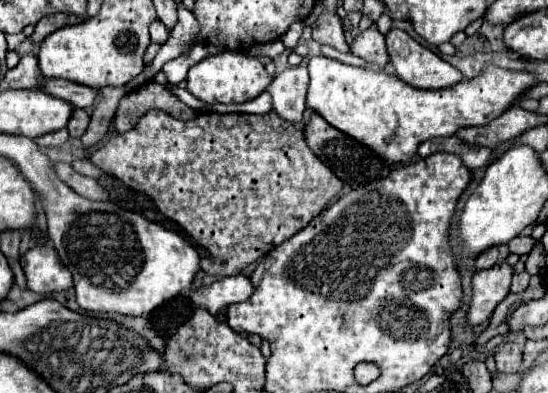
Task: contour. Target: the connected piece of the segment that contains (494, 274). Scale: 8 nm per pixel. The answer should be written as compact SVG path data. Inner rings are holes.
M504 260L490 270L482 270L480 274L476 272L472 276L472 298L466 310L468 326L478 326L490 318L498 302L508 296L512 274L512 266L508 266L508 262Z

